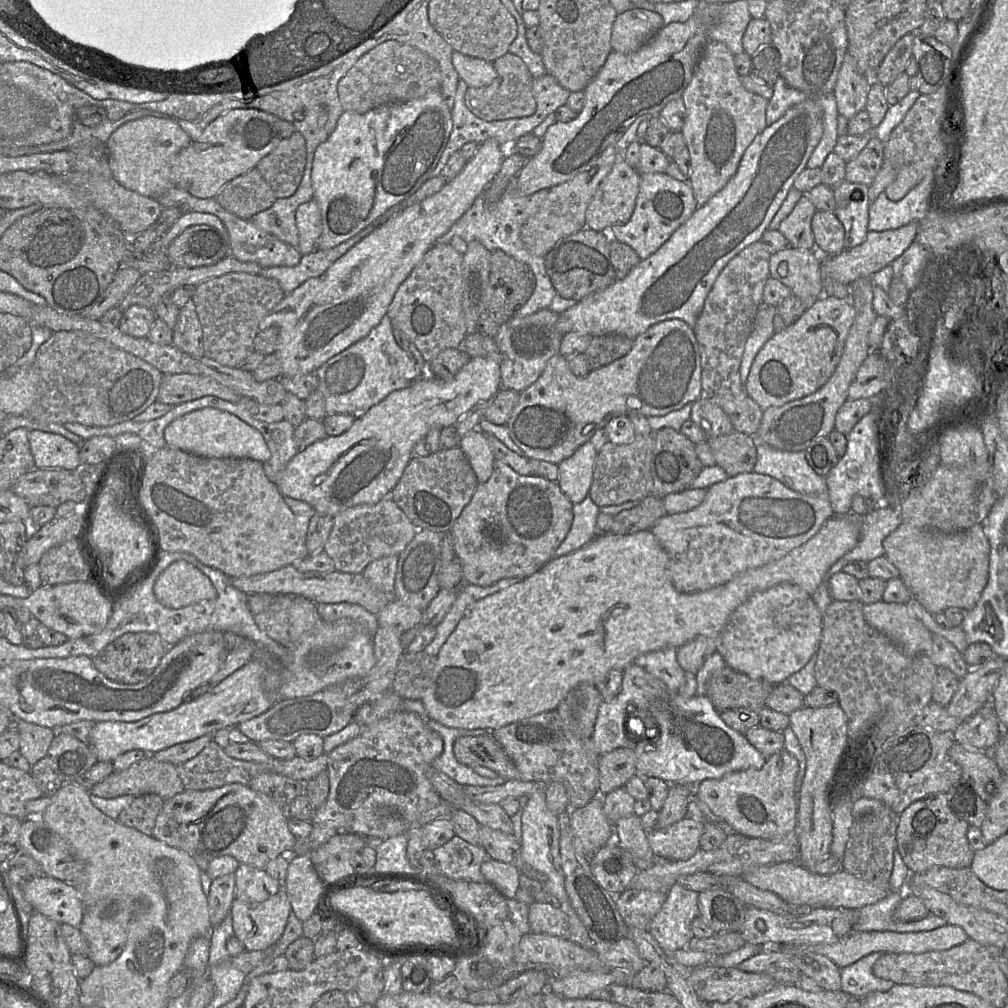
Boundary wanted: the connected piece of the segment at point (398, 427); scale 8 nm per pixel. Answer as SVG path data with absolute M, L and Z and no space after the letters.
M471 358L448 380L428 373L356 417L351 428L340 436L327 436L298 452L276 486L284 497L304 501L316 513L331 517L357 505L375 504L389 497L414 457L414 446L431 429L456 425L475 404L490 401L500 388L500 362L490 358Z

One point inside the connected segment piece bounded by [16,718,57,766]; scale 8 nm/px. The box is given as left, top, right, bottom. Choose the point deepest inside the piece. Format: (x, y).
(35, 740)

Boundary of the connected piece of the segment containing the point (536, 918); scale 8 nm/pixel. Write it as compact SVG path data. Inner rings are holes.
M549 903L529 905L530 932L533 934L550 934L569 939L568 916L557 906Z

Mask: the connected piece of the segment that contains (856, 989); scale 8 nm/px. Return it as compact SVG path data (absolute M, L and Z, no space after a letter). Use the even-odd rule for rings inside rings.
M886 952L870 953L856 962L840 969L841 990L853 997L862 997L872 992L885 992L896 985L891 980L876 977L873 965Z

